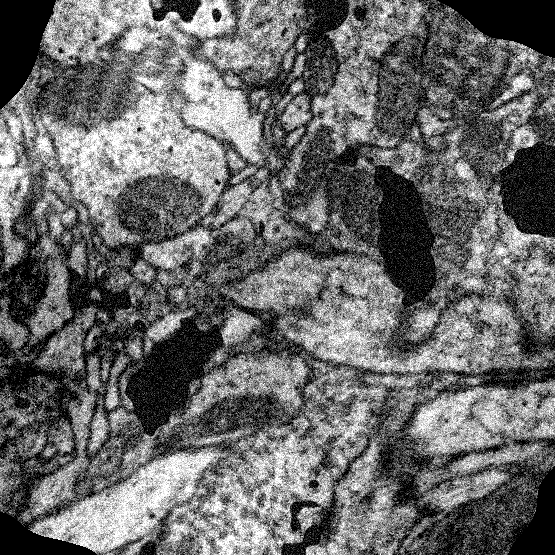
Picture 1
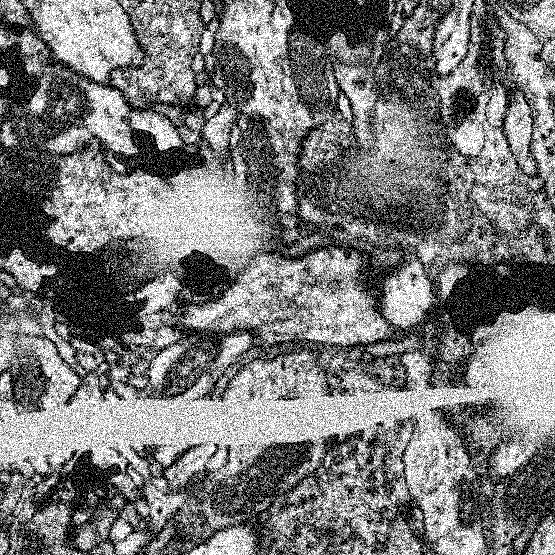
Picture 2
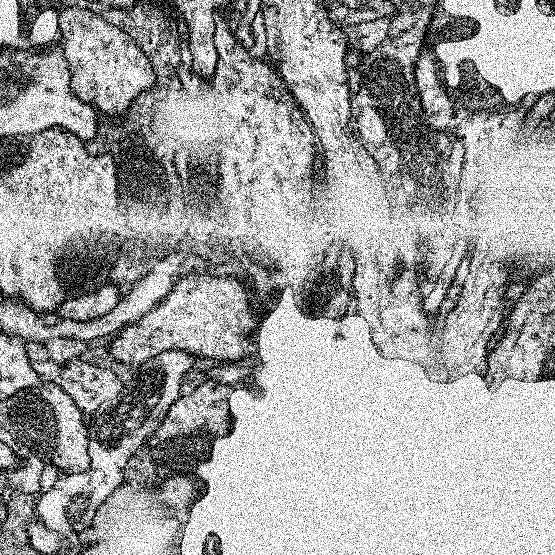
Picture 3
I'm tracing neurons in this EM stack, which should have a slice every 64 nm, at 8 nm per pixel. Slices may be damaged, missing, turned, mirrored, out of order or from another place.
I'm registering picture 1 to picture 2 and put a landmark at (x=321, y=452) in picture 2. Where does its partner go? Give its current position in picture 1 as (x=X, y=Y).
(x=275, y=422)

